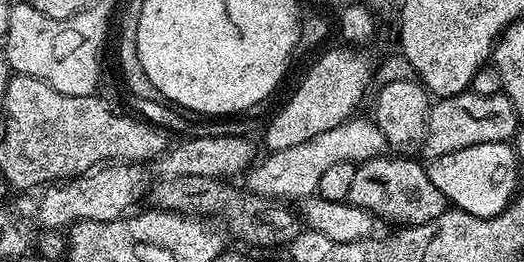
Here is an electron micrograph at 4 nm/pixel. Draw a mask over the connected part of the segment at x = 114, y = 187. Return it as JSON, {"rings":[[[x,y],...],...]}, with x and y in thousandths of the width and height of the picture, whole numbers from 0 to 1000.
{"rings":[[[210,618],[187,649],[164,660],[160,672],[141,676],[137,687],[111,695],[99,710],[88,714],[84,729],[76,737],[76,744],[80,740],[78,767],[71,779],[71,855],[76,866],[74,874],[124,878],[141,855],[149,855],[155,840],[212,847],[214,840],[233,836],[233,828],[248,805],[244,794],[250,790],[275,733],[279,744],[281,706],[286,698],[286,687],[277,649],[281,649],[277,626]]]}

